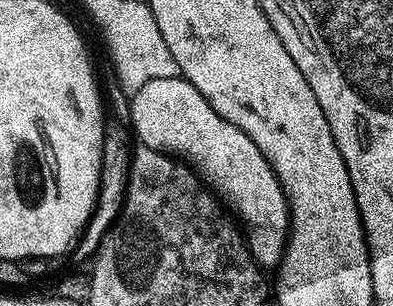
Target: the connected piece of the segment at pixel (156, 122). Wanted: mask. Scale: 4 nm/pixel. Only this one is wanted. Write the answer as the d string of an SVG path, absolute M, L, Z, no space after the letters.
M182 76L149 80L149 84L130 95L129 101L129 126L134 137L139 137L142 145L170 154L190 166L241 223L247 247L251 249L256 264L264 271L274 271L287 247L291 209L287 207L283 186L261 148L257 148L237 124L229 124L229 120L217 116L209 100L205 100L205 96L201 96L201 92Z

